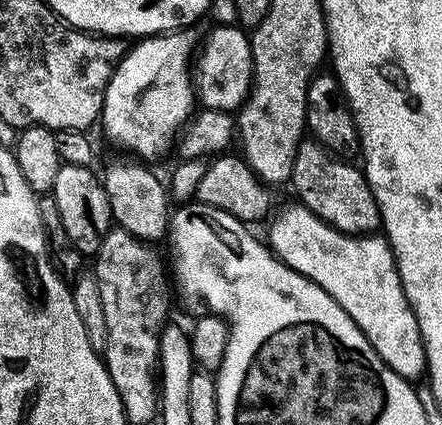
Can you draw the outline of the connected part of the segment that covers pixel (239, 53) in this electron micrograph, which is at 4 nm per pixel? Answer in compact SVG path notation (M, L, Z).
M236 24L213 27L201 49L201 62L195 65L195 93L200 104L206 109L233 113L240 110L252 91L253 47L250 34Z

